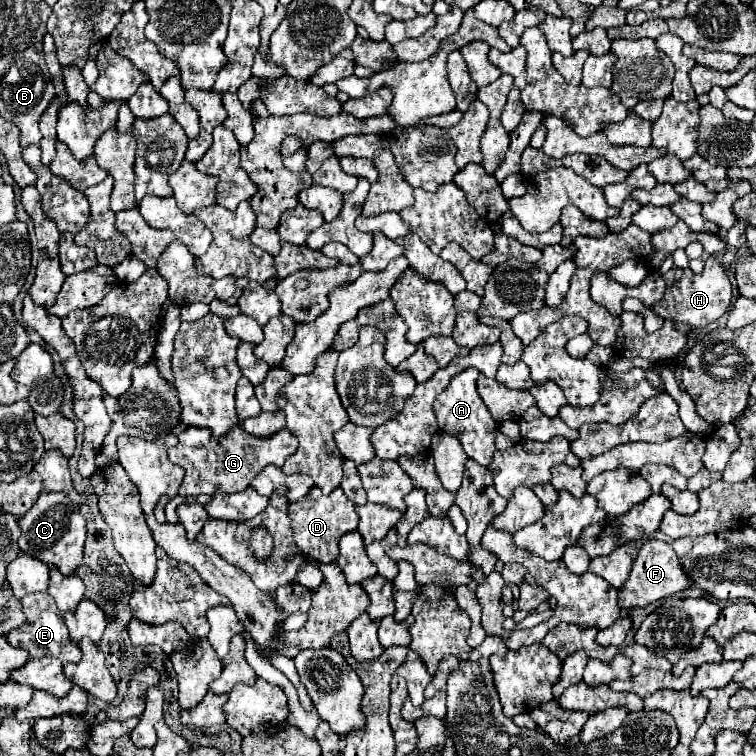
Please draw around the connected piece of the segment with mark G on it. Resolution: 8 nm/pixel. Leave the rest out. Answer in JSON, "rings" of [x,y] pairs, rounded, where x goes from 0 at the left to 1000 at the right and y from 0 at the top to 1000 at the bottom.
{"rings":[[[247,565],[237,575],[237,586],[224,594],[224,607],[245,620],[245,634],[237,644],[237,655],[282,655],[282,652],[316,652],[324,649],[353,615],[374,618],[377,607],[388,602],[393,594],[393,581],[380,567],[366,570],[353,581],[335,578],[321,570],[321,565],[311,565],[295,581],[276,581],[274,567]]]}

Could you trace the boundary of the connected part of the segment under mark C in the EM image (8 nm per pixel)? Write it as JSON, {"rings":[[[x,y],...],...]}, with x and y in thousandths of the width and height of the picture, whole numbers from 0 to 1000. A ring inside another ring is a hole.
{"rings":[[[54,649],[49,665],[25,687],[28,713],[25,724],[33,734],[54,739],[65,750],[75,750],[81,761],[97,761],[110,742],[110,718],[112,718],[112,687],[104,681],[104,673],[83,652]]]}

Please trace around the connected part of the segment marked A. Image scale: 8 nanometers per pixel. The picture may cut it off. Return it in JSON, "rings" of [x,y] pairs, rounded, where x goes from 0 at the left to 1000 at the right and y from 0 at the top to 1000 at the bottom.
{"rings":[[[615,488],[597,501],[591,515],[575,528],[573,544],[578,549],[578,562],[583,570],[604,578],[618,599],[620,607],[628,607],[636,615],[647,615],[655,599],[655,567],[657,560],[652,557],[647,541],[642,538],[639,528],[631,520],[631,488]]]}

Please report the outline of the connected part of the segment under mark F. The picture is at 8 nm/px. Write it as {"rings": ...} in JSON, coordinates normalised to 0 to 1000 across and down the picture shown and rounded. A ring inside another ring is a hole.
{"rings":[[[858,713],[851,718],[837,753],[835,753],[835,763],[829,766],[829,771],[819,779],[819,803],[821,806],[835,806],[835,803],[856,803],[864,795],[874,792],[874,790],[885,790],[896,782],[903,782],[911,776],[911,766],[909,761],[901,755],[901,747],[890,734],[877,731],[877,729],[888,729],[888,721],[872,713]]]}

